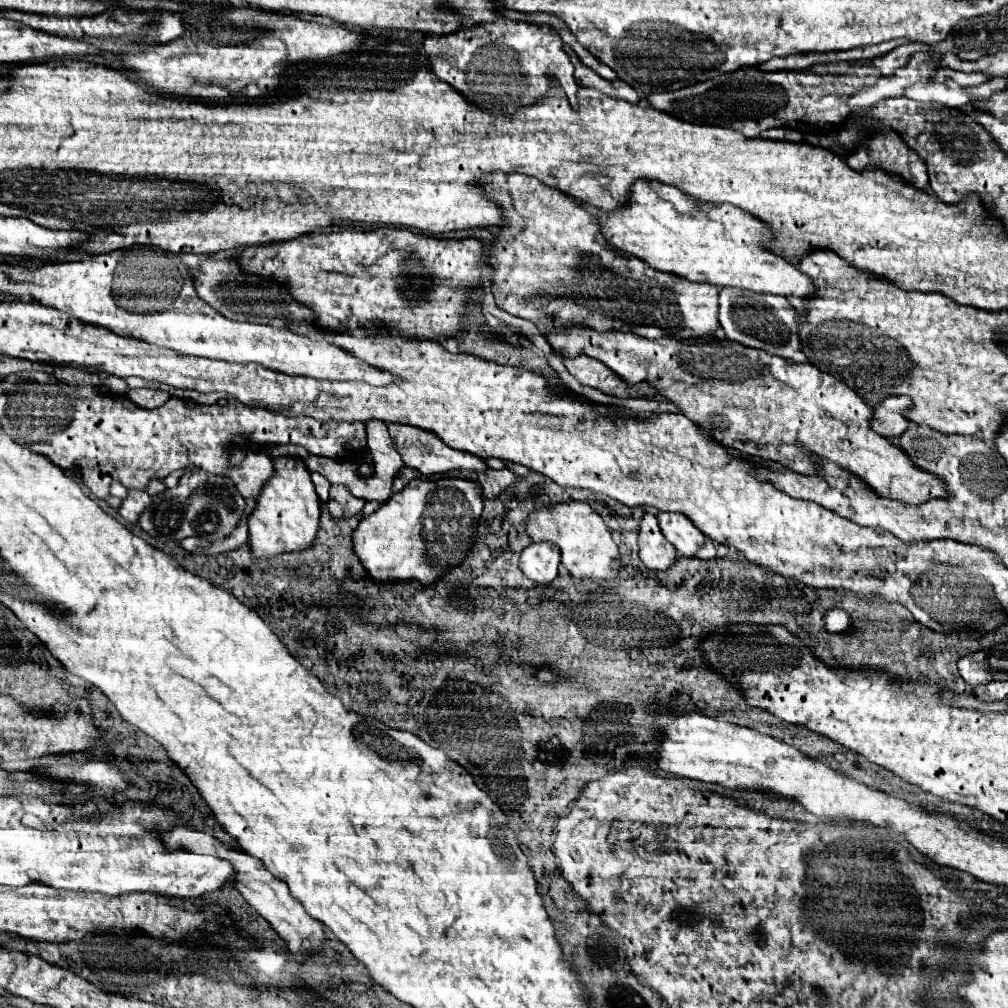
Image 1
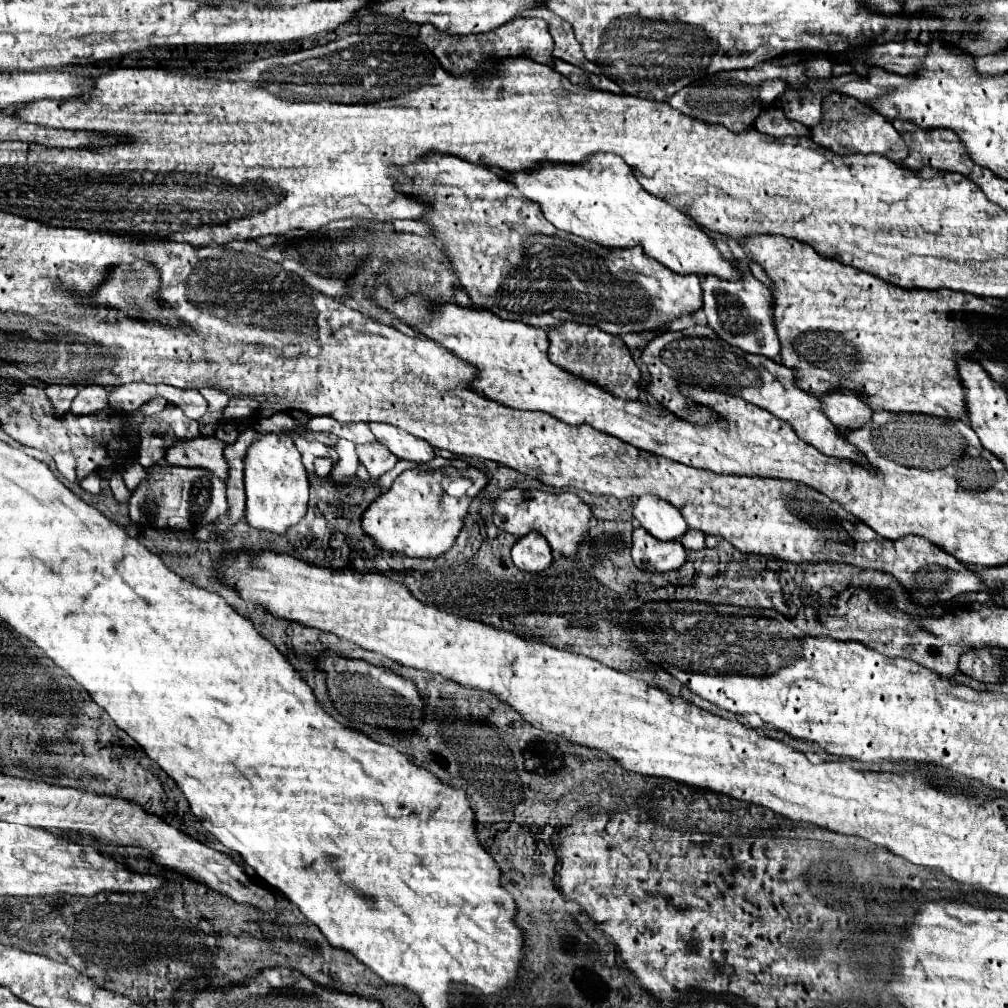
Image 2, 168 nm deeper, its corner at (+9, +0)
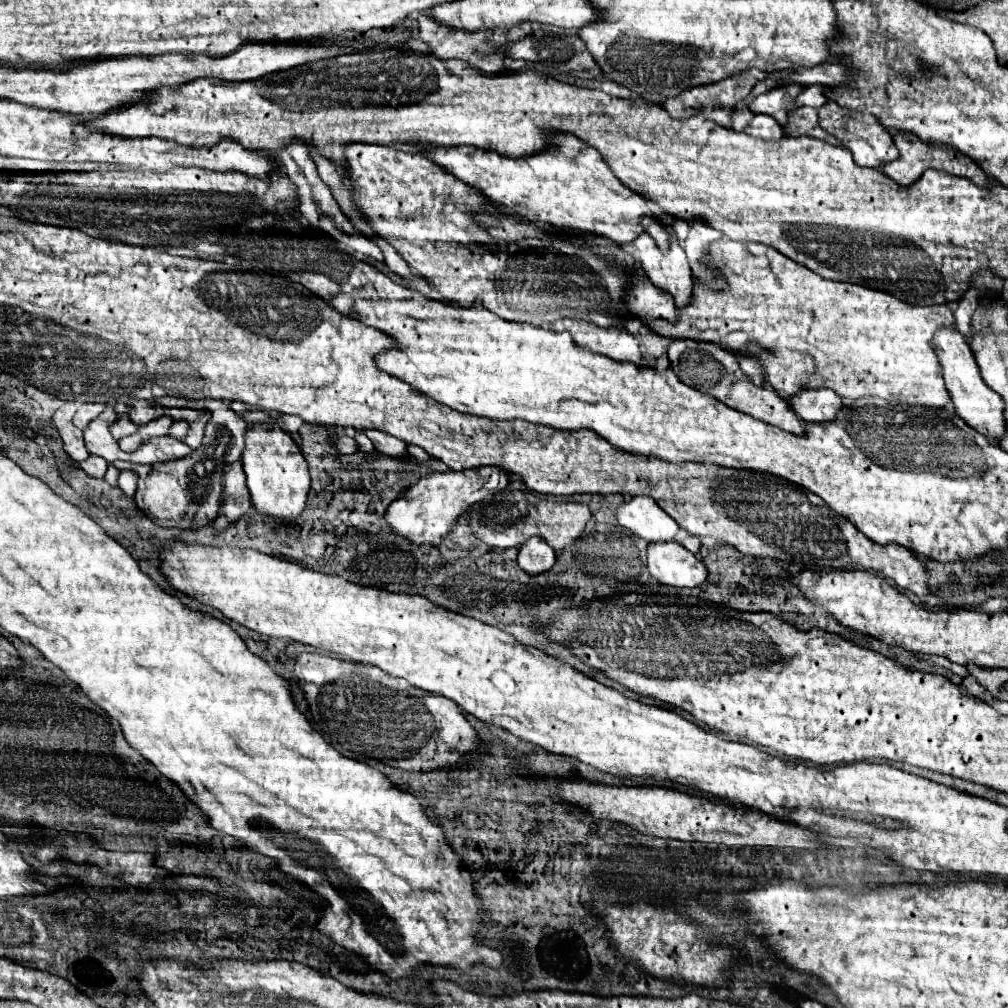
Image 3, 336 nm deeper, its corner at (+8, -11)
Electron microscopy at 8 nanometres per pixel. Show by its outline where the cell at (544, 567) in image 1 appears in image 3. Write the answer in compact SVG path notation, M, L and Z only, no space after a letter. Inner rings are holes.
M538 536L526 540L518 552L518 564L528 574L542 574L556 562L556 552Z

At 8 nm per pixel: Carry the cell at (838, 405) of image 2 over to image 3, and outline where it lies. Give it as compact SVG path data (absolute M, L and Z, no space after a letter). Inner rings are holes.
M828 388L804 390L788 398L794 414L804 422L830 422L836 418L840 406L840 396Z

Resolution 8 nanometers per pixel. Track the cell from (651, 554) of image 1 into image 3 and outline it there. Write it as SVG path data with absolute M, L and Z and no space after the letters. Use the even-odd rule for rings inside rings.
M678 542L650 544L648 570L658 582L678 588L700 586L708 576L708 570L702 560L698 560Z

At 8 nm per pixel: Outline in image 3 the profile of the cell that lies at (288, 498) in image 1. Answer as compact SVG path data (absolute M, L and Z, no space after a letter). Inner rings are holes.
M250 424L246 432L242 464L256 510L288 520L294 520L302 514L310 490L310 474L302 450L288 432L284 432L278 424Z

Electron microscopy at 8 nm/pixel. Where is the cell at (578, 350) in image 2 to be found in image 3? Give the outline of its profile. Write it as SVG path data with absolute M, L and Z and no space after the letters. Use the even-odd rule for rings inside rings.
M574 322L574 330L570 330L574 334L574 340L592 350L592 352L600 352L616 362L632 362L632 364L640 364L642 354L640 354L640 346L638 340L628 334L626 330L618 330L618 328L600 328L588 322Z

